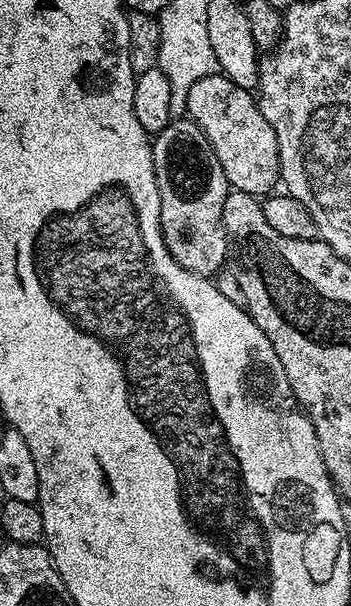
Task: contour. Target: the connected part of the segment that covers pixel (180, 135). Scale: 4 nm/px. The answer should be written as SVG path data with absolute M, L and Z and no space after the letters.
M173 119L159 133L154 134L151 147L155 178L161 199L161 235L169 255L185 271L193 271L198 277L214 278L224 268L229 257L227 232L223 224L223 208L229 192L225 171L217 163L217 155L201 131L199 124L190 119Z

